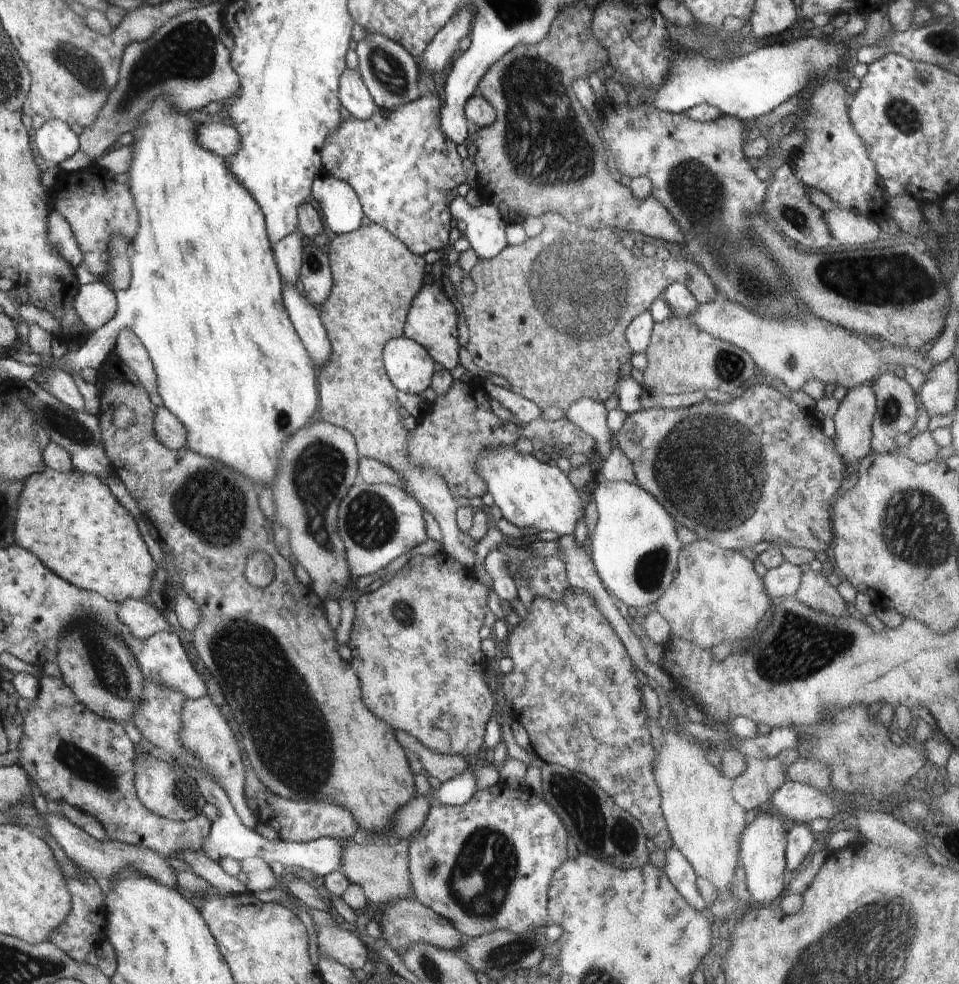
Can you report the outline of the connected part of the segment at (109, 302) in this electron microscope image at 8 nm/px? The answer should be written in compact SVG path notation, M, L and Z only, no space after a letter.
M104 280L81 284L77 292L76 309L87 331L101 329L117 314L116 290Z

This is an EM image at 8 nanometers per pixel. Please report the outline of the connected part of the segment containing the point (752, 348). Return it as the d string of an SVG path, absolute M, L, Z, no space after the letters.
M719 293L712 302L700 304L694 314L688 316L700 330L710 336L730 342L750 354L759 375L772 382L787 393L802 390L802 386L812 378L822 384L835 384L844 388L874 382L882 367L888 360L894 360L889 344L877 351L870 347L867 339L855 331L846 330L816 315L800 314L798 318L774 320L760 316L738 302L732 302Z

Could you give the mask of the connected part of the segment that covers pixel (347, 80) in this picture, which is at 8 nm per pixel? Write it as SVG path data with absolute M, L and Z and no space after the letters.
M346 69L340 77L338 98L341 106L344 106L352 117L360 120L368 120L376 110L372 96L356 69Z

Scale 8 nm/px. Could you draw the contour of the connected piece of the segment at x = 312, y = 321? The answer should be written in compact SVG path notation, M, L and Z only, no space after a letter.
M283 284L282 298L296 334L319 370L330 360L332 347L318 307L307 300L298 285Z

